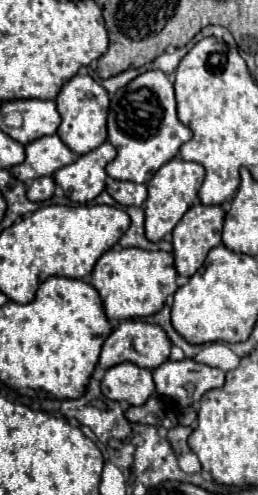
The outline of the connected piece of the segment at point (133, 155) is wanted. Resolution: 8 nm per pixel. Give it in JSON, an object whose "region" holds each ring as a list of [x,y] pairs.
{"region":[[[146,71],[110,97],[108,141],[118,151],[116,159],[106,165],[112,179],[148,183],[164,163],[178,155],[188,139],[192,139],[192,131],[180,123],[174,87],[162,71]]]}

